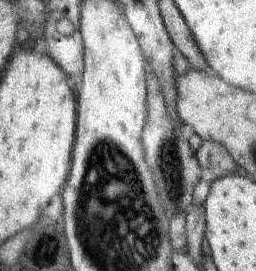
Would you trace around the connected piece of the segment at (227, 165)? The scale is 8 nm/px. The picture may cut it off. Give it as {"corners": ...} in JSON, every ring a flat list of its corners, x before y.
{"corners":[[204,144,194,154,202,175,193,191,193,203,202,204,208,197,212,183,221,177,236,173,237,163,222,145]]}

